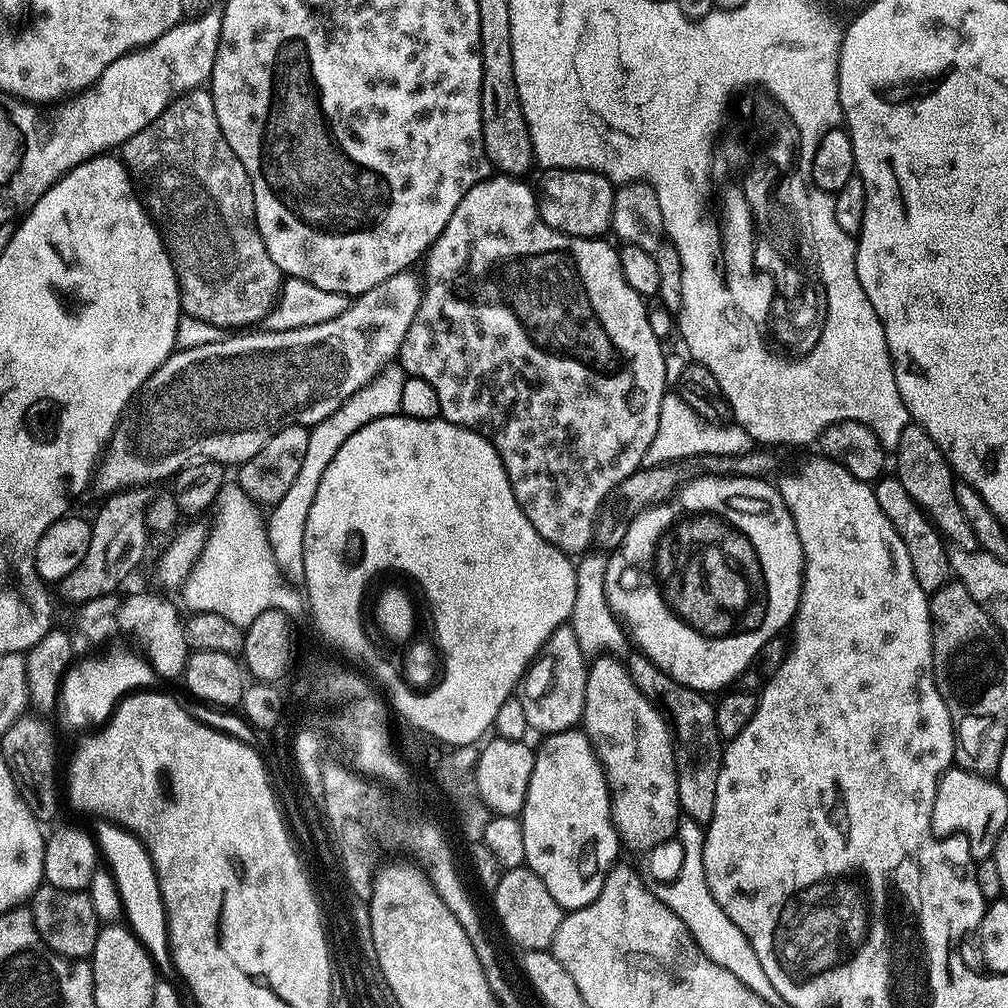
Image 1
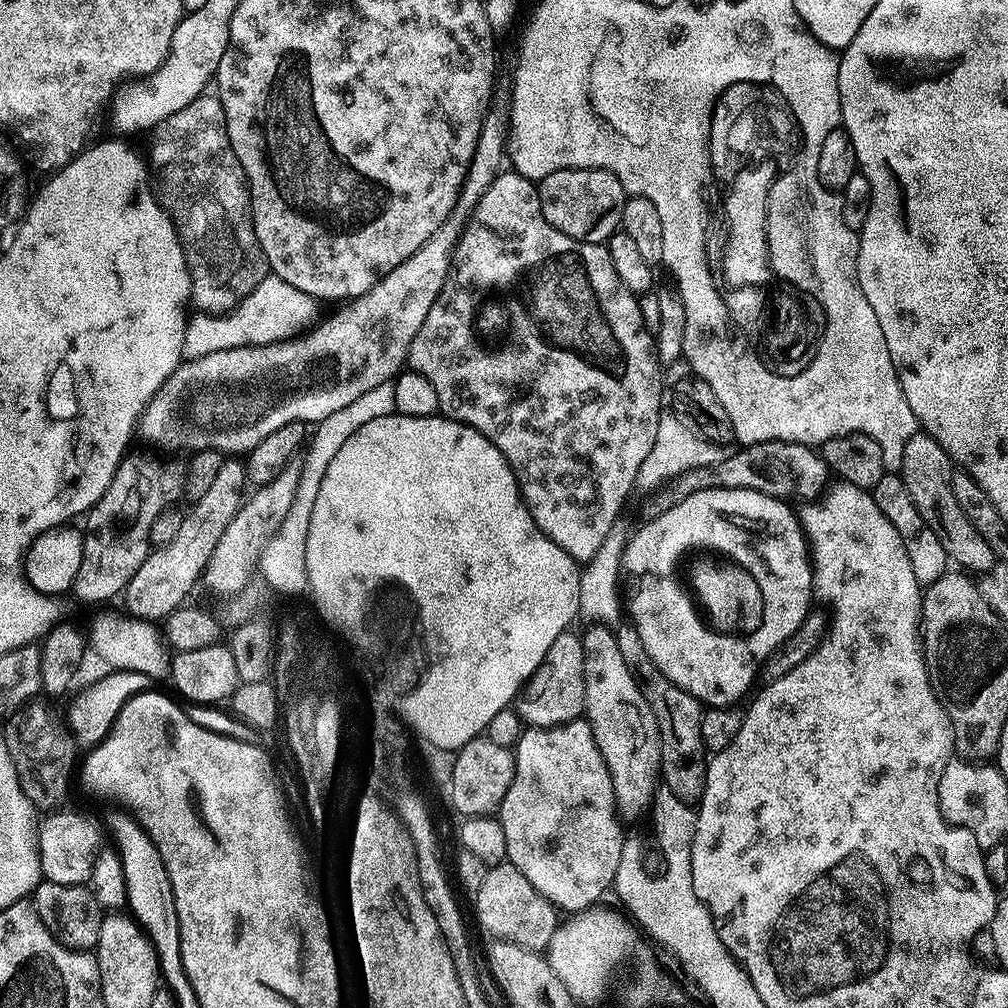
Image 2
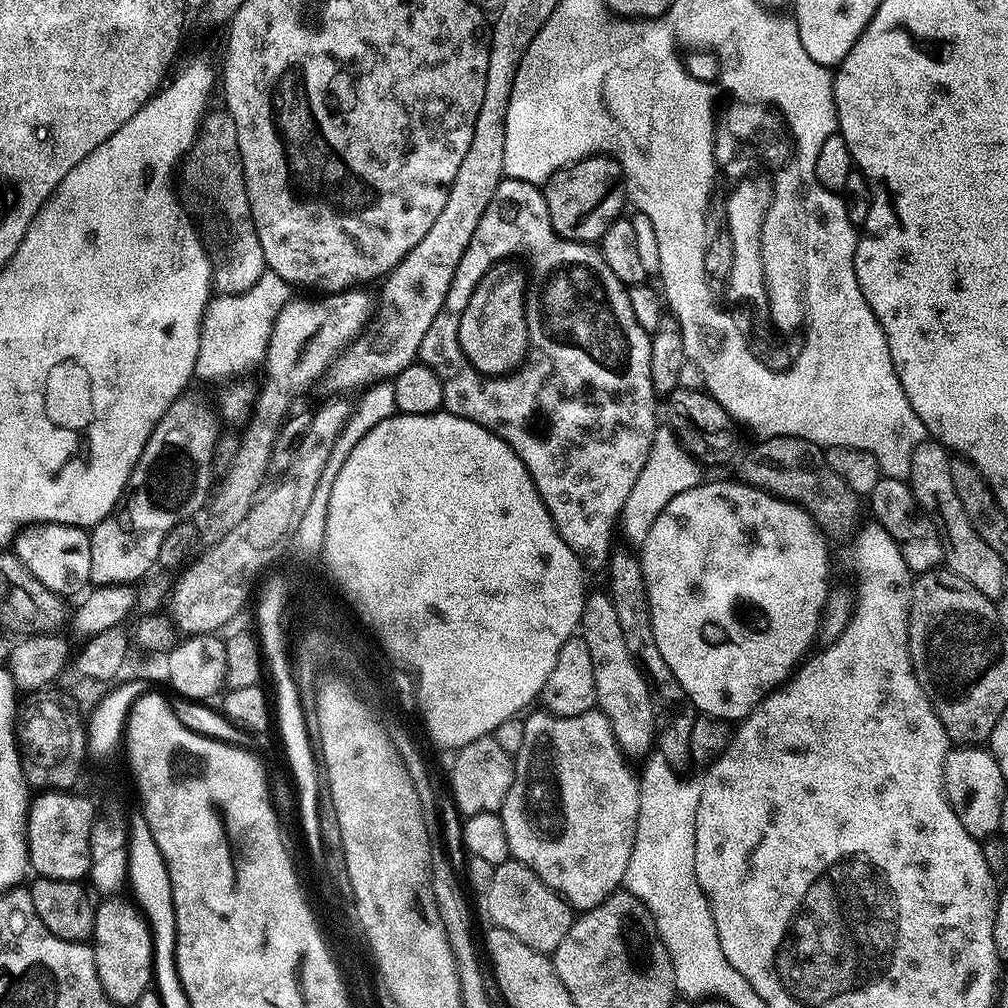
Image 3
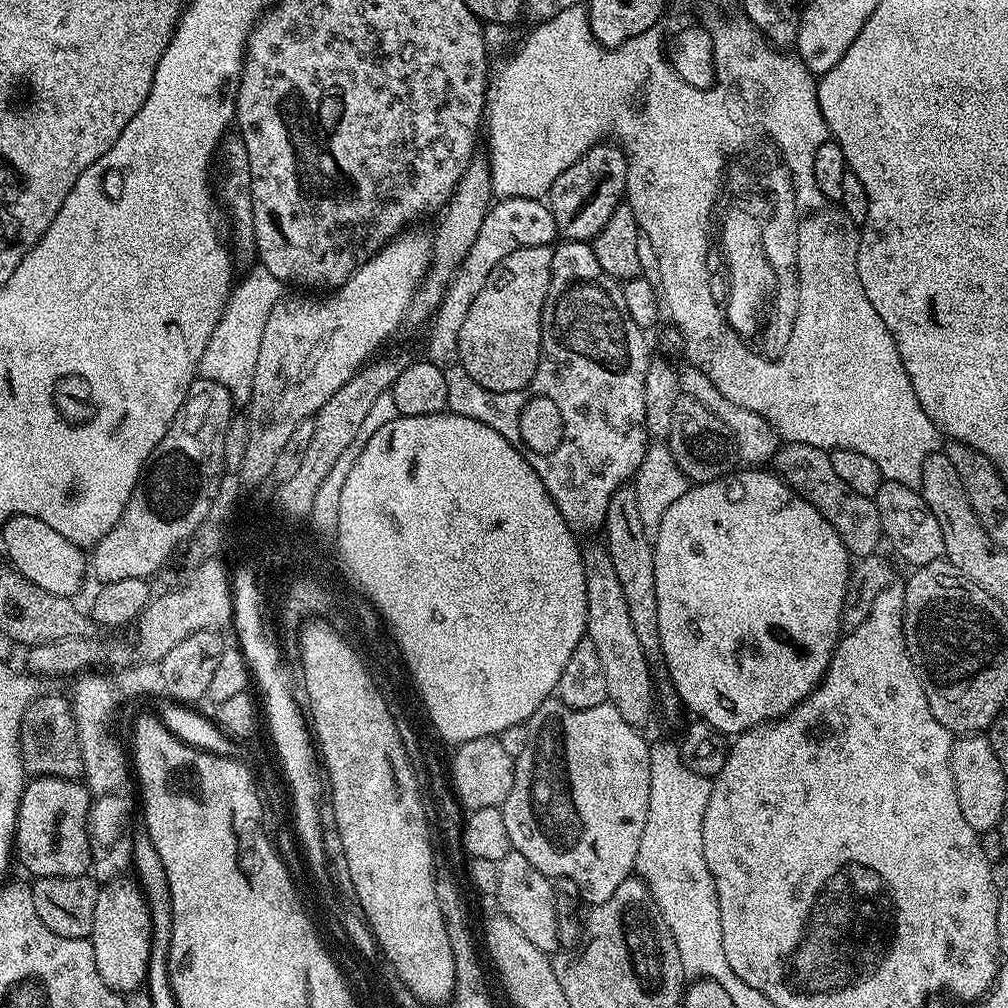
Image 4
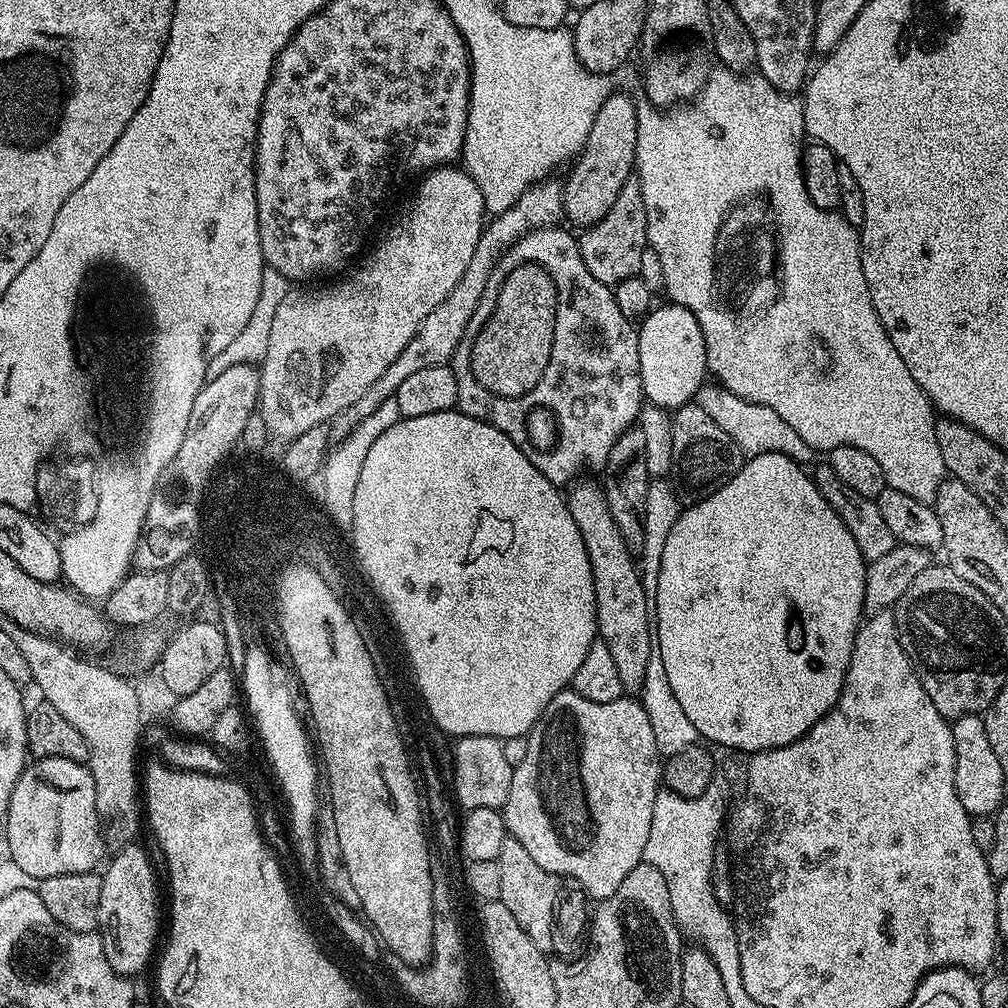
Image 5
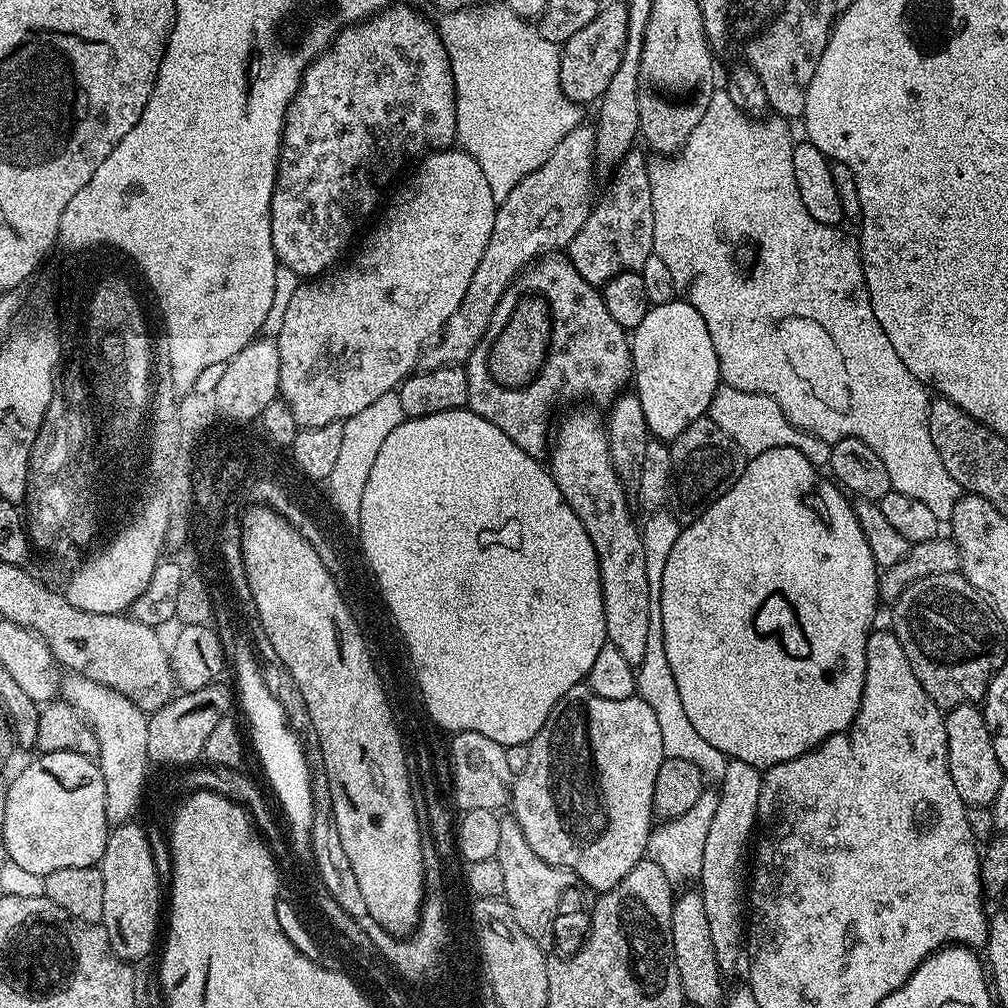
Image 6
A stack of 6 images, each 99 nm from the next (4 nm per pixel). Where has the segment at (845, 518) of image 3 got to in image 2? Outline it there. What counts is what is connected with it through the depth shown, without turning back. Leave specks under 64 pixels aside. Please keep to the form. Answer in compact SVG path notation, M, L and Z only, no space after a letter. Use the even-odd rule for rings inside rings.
M767 440L737 449L737 452L729 456L721 455L708 464L694 466L671 477L657 492L647 495L650 496L646 500L647 515L659 515L678 502L690 498L690 494L711 488L749 488L785 502L791 501L791 496L808 502L821 495L826 486L824 482L830 478L828 463L823 455L807 444Z

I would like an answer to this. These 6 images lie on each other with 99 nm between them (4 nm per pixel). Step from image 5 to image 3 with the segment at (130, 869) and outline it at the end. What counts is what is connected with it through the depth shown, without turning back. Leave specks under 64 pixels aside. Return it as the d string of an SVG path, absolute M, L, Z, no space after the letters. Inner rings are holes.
M104 898L96 906L96 925L90 937L102 990L113 1005L131 1006L153 983L152 934L148 921L131 899Z

